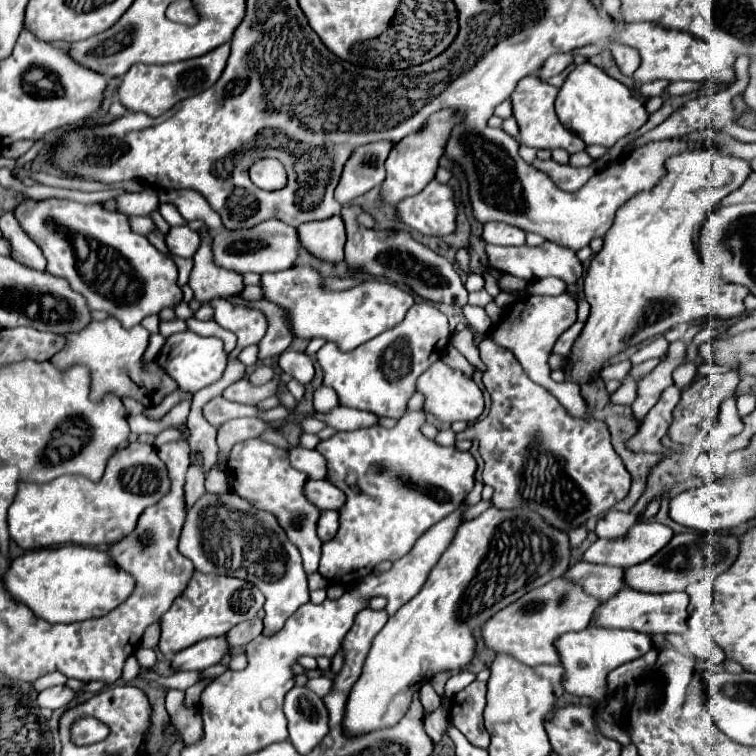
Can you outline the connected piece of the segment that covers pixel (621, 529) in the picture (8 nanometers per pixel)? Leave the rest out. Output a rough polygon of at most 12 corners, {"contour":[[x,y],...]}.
{"contour":[[611,509],[597,521],[597,537],[623,537],[637,515]]}

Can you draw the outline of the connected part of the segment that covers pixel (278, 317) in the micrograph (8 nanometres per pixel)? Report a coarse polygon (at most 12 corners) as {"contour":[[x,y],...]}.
{"contour":[[269,301],[247,303],[269,321],[259,359],[281,355],[293,339],[287,311]]}

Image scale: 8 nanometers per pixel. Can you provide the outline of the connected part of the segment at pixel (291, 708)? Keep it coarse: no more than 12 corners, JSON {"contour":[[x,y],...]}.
{"contour":[[307,687],[285,695],[289,741],[309,753],[327,735],[327,709]]}

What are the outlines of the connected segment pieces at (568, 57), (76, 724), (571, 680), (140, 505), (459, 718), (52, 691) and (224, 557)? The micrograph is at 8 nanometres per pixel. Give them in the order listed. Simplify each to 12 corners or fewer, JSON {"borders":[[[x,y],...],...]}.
{"borders":[[[571,53],[551,55],[541,67],[539,77],[561,73],[573,63]],[[79,717],[71,725],[77,745],[103,741],[109,729],[93,717]],[[587,627],[555,643],[563,689],[603,701],[607,675],[651,635]],[[155,447],[109,457],[99,483],[21,481],[23,549],[109,545],[167,491]],[[473,681],[453,697],[451,723],[477,747],[483,727],[487,683]],[[69,687],[39,691],[37,705],[43,709],[67,707],[75,691]],[[205,493],[179,551],[265,595],[263,635],[309,601],[299,549],[273,513]]]}

